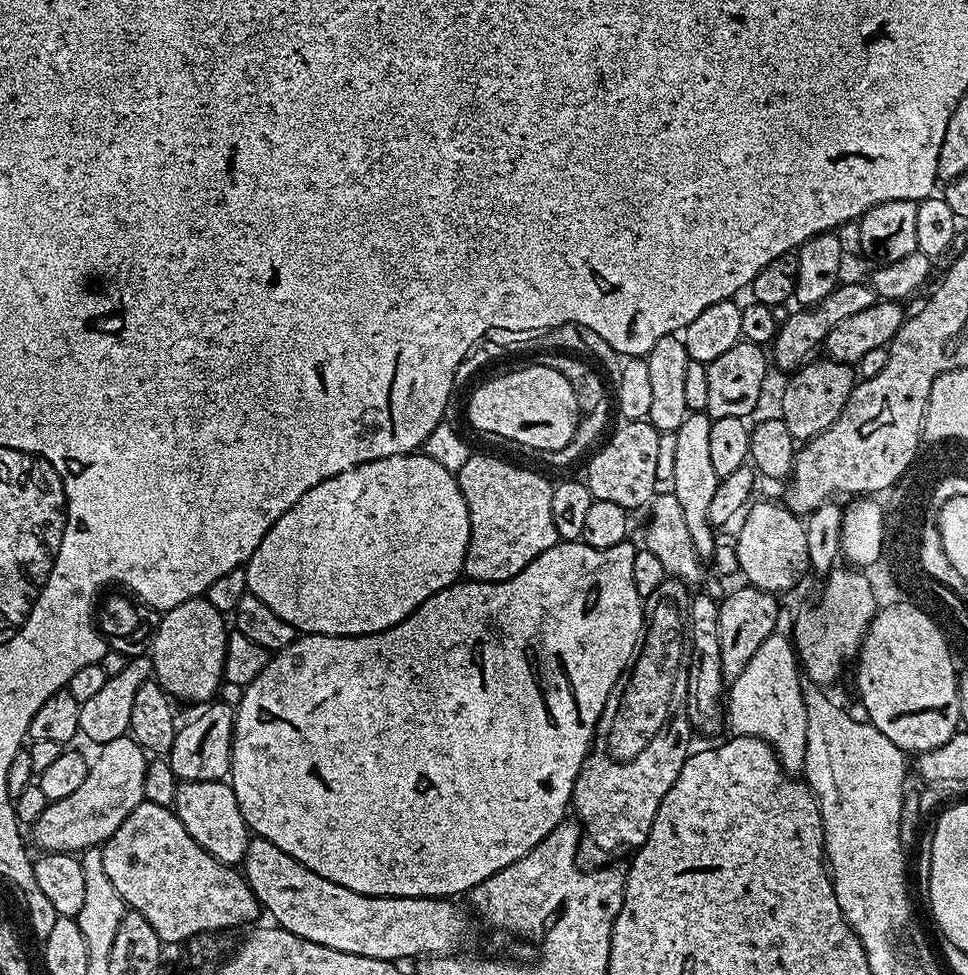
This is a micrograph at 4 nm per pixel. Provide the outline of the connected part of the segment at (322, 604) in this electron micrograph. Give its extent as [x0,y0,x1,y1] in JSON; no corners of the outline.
[246,451,470,636]

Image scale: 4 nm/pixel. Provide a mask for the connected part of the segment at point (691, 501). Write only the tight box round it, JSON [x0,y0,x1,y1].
[670,412,720,558]

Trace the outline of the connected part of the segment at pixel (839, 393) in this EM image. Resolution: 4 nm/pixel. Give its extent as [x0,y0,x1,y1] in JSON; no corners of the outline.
[779,358,854,442]

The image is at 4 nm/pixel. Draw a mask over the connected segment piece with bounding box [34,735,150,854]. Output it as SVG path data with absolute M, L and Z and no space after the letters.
M131 735L114 738L114 742L106 742L99 745L96 761L91 761L86 782L70 794L70 798L62 798L49 803L42 815L34 823L36 830L36 840L41 844L45 853L67 852L69 854L80 854L83 848L92 848L103 845L105 840L110 839L122 826L122 822L140 804L145 803L144 799L144 779L148 773L150 763L149 757L143 748L132 739Z

